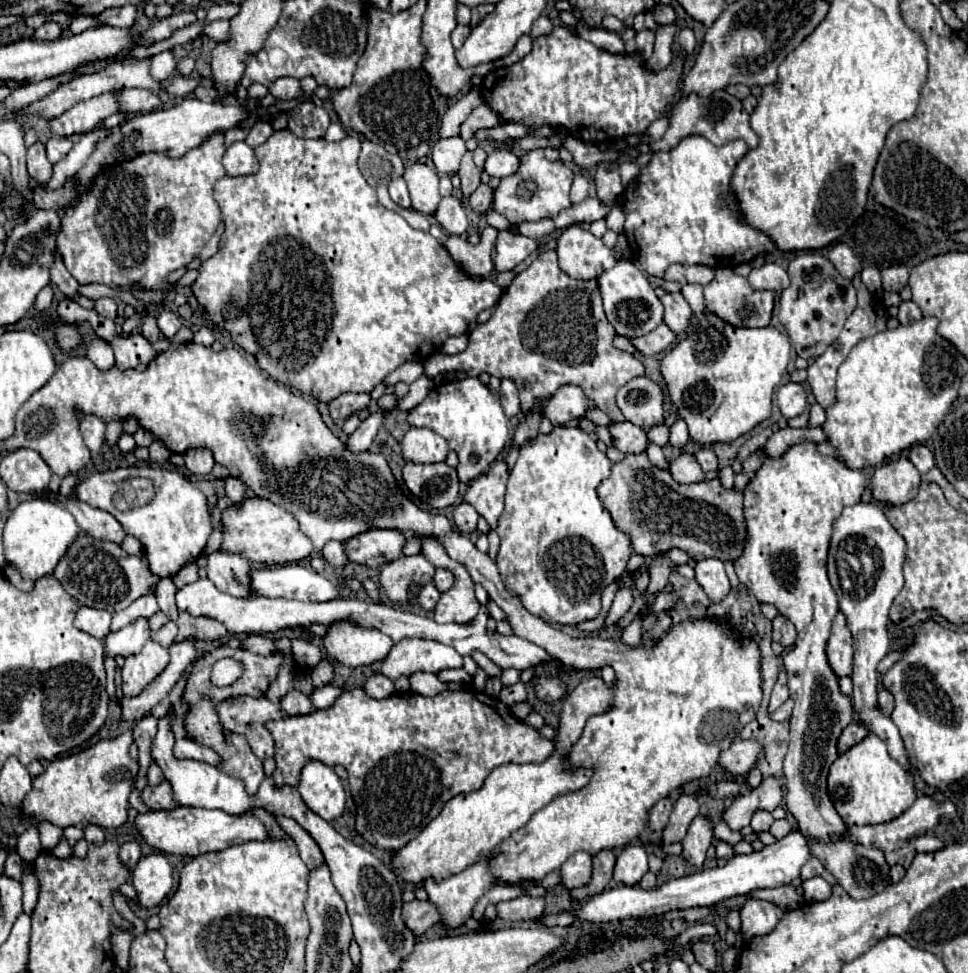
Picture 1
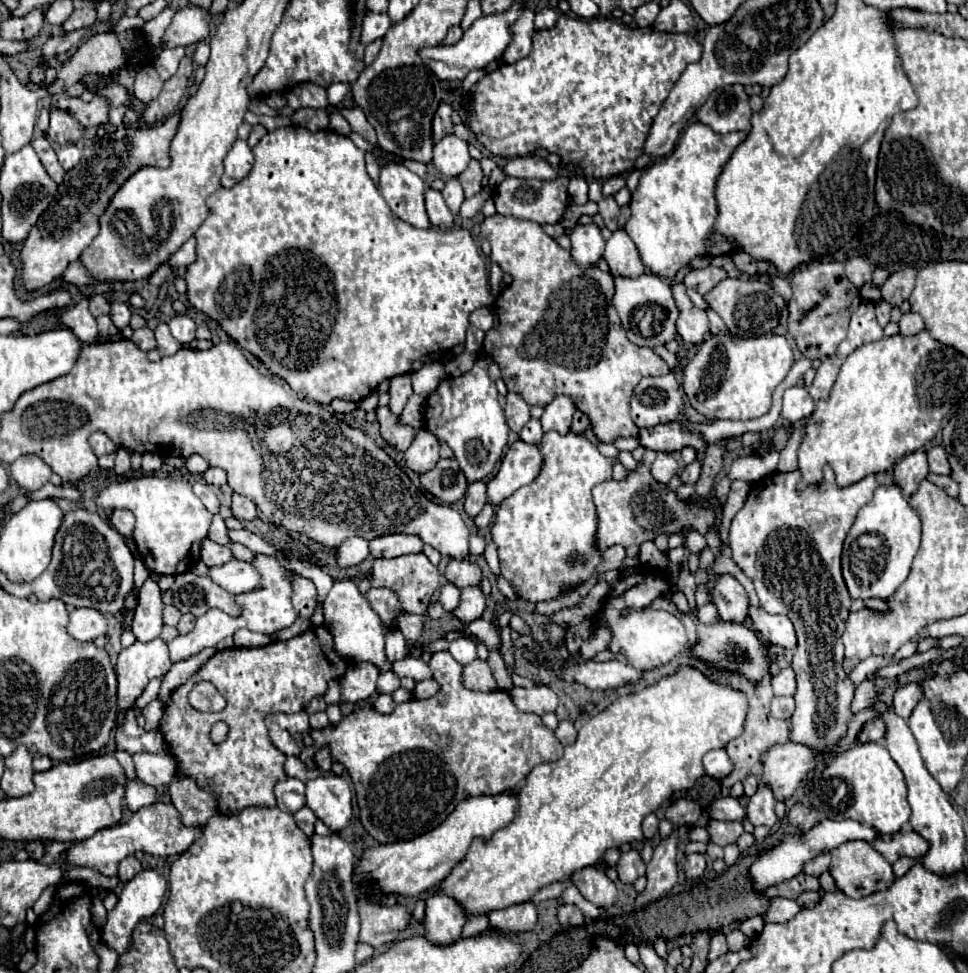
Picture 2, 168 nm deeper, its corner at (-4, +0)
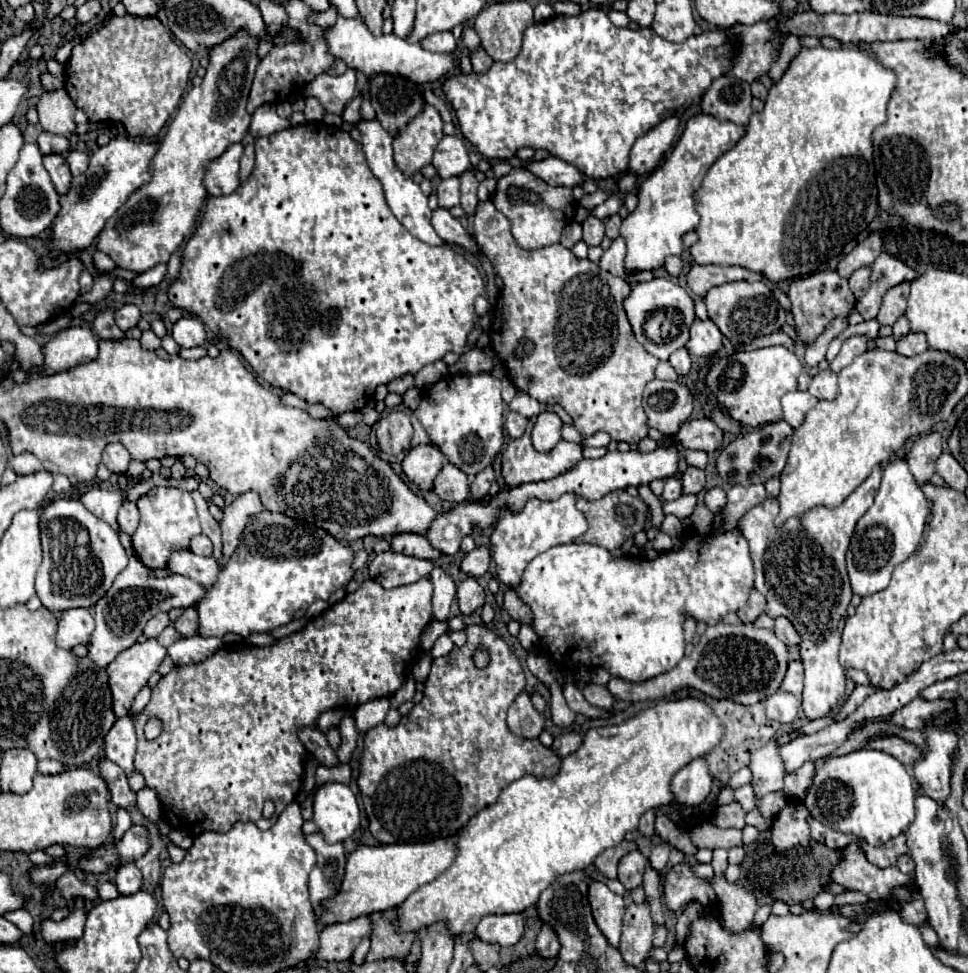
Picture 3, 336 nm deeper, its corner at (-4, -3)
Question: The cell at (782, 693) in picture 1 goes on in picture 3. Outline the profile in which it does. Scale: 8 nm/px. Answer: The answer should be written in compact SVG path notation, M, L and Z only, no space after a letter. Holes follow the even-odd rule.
M790 661L786 677L784 677L782 685L780 685L780 691L788 691L788 693L798 697L802 693L802 679L804 679L802 663L800 661Z

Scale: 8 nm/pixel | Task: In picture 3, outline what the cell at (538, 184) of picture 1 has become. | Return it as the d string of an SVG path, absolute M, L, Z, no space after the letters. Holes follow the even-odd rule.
M512 169L508 175L498 179L492 203L512 225L512 235L522 249L538 249L560 241L560 233L574 221L576 201L570 187L552 187L540 181L526 169Z

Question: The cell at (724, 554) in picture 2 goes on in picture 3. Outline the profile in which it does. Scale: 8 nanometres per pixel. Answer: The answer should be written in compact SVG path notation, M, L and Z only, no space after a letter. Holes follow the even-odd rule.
M722 487L710 489L710 491L706 493L706 499L704 499L706 507L708 507L712 513L722 513L722 509L726 507L726 501L728 501L728 497L726 497L726 491L724 491Z

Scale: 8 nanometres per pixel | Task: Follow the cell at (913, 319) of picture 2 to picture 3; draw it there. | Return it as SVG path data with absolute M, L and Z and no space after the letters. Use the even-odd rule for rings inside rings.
M910 331L908 335L904 335L904 337L900 337L900 339L896 341L896 351L898 351L900 355L912 357L912 355L916 355L916 353L922 353L924 349L928 349L928 341L926 341L926 335L924 335L924 333L914 333L914 331Z

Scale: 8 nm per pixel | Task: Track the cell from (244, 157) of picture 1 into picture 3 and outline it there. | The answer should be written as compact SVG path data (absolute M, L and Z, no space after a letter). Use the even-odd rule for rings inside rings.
M242 143L230 145L222 157L208 165L204 185L214 197L230 195L240 185L240 157L244 153Z

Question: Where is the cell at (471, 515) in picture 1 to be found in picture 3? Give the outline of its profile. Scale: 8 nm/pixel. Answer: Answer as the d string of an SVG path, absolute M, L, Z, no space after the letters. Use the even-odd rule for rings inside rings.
M492 467L484 469L484 473L478 473L478 475L474 477L472 485L470 485L470 495L472 495L472 499L476 499L476 501L484 499L484 497L488 495L488 489L490 489L492 481L494 481L494 469L492 469Z

